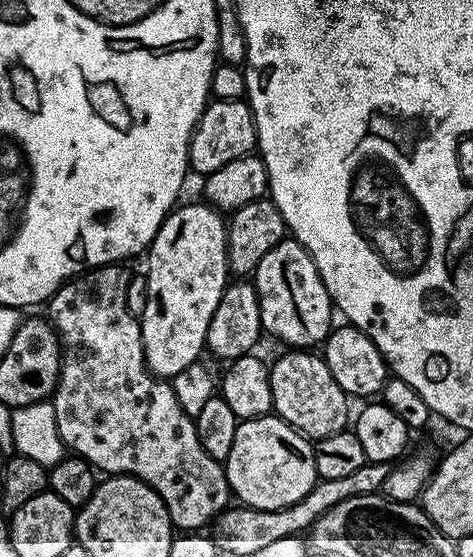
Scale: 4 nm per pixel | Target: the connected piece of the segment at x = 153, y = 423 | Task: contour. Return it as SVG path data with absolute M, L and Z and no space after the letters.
M122 263L112 265L100 265L97 269L88 269L76 277L70 278L65 285L61 285L54 296L48 302L50 314L48 320L58 332L58 340L62 343L62 366L58 372L58 385L52 394L52 404L56 411L56 427L60 431L60 439L63 446L71 454L83 457L89 465L93 465L95 470L106 475L125 475L128 477L138 477L146 485L151 485L160 495L160 499L166 504L166 510L170 516L170 524L178 531L202 531L211 524L212 518L219 517L222 512L231 504L232 494L230 484L226 478L226 471L221 461L214 461L208 451L200 443L200 435L194 426L194 418L189 417L180 407L180 399L176 399L176 391L173 384L165 377L155 377L152 370L146 366L146 356L142 346L142 327L139 318L128 311L126 296L128 295L128 283L130 282L131 270L126 270L127 266Z

